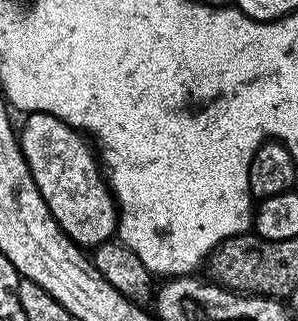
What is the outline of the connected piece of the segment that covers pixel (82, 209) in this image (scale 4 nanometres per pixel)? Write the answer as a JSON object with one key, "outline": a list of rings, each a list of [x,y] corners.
{"outline":[[[32,112],[18,129],[19,145],[25,162],[61,230],[84,250],[112,239],[117,232],[117,205],[107,187],[101,161],[92,141],[78,128],[71,128],[61,118],[48,112]]]}

